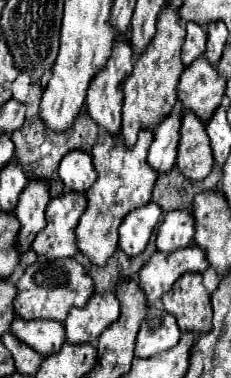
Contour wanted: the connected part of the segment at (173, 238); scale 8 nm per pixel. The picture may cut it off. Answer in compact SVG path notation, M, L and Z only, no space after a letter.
M170 211L166 213L162 225L156 233L158 251L176 251L184 249L192 243L194 237L194 221L190 211Z

